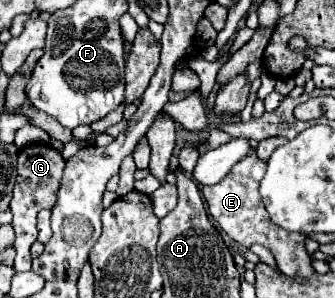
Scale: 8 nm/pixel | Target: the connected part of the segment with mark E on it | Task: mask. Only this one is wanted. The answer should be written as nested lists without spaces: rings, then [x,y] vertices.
[[[249,152],[249,156],[241,158],[231,170],[229,174],[217,182],[215,186],[203,186],[203,196],[207,202],[207,210],[213,216],[213,220],[219,224],[219,228],[235,242],[239,242],[245,248],[251,248],[253,244],[261,244],[267,250],[271,250],[271,254],[277,260],[277,268],[287,274],[287,276],[311,276],[313,274],[313,266],[309,260],[309,254],[305,250],[305,234],[301,232],[285,232],[281,226],[273,224],[261,194],[259,194],[259,182],[265,174],[267,164],[257,156],[257,152]]]

